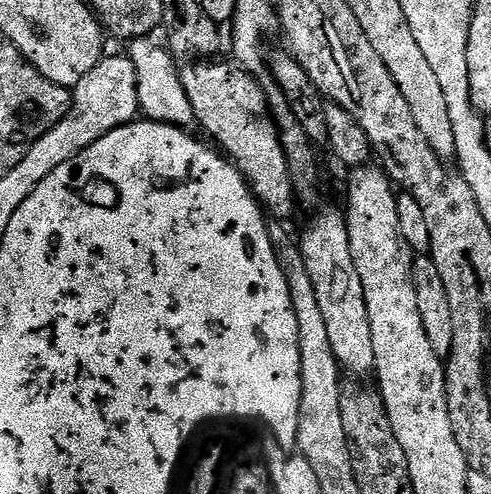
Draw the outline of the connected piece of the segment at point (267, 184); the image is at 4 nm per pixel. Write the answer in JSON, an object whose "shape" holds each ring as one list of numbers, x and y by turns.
{"shape":[[200,59,181,68,180,78,186,97,190,99,199,126,204,127,209,133,207,136,243,174,261,206,273,218,288,219,296,209,298,194,282,151,265,86,260,86,256,82,259,80,239,64,227,65,220,60]]}

